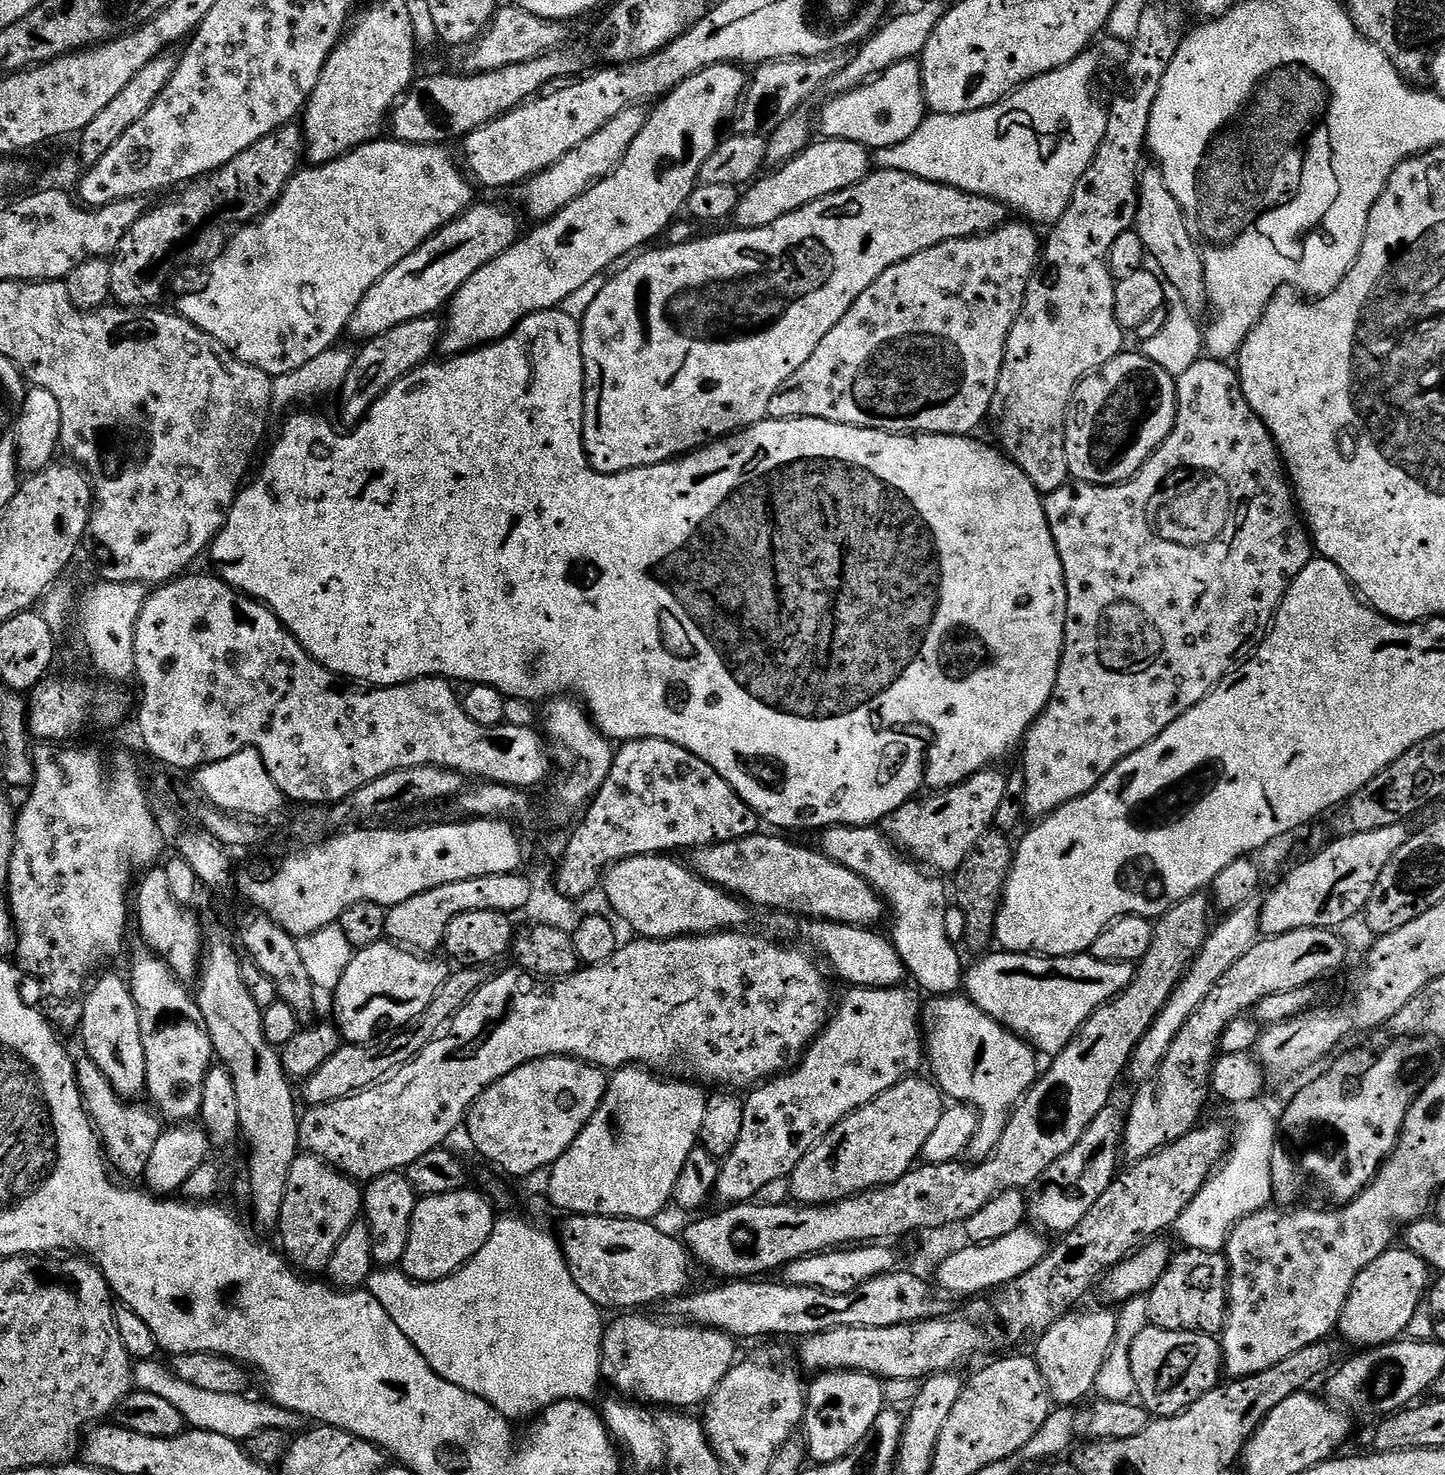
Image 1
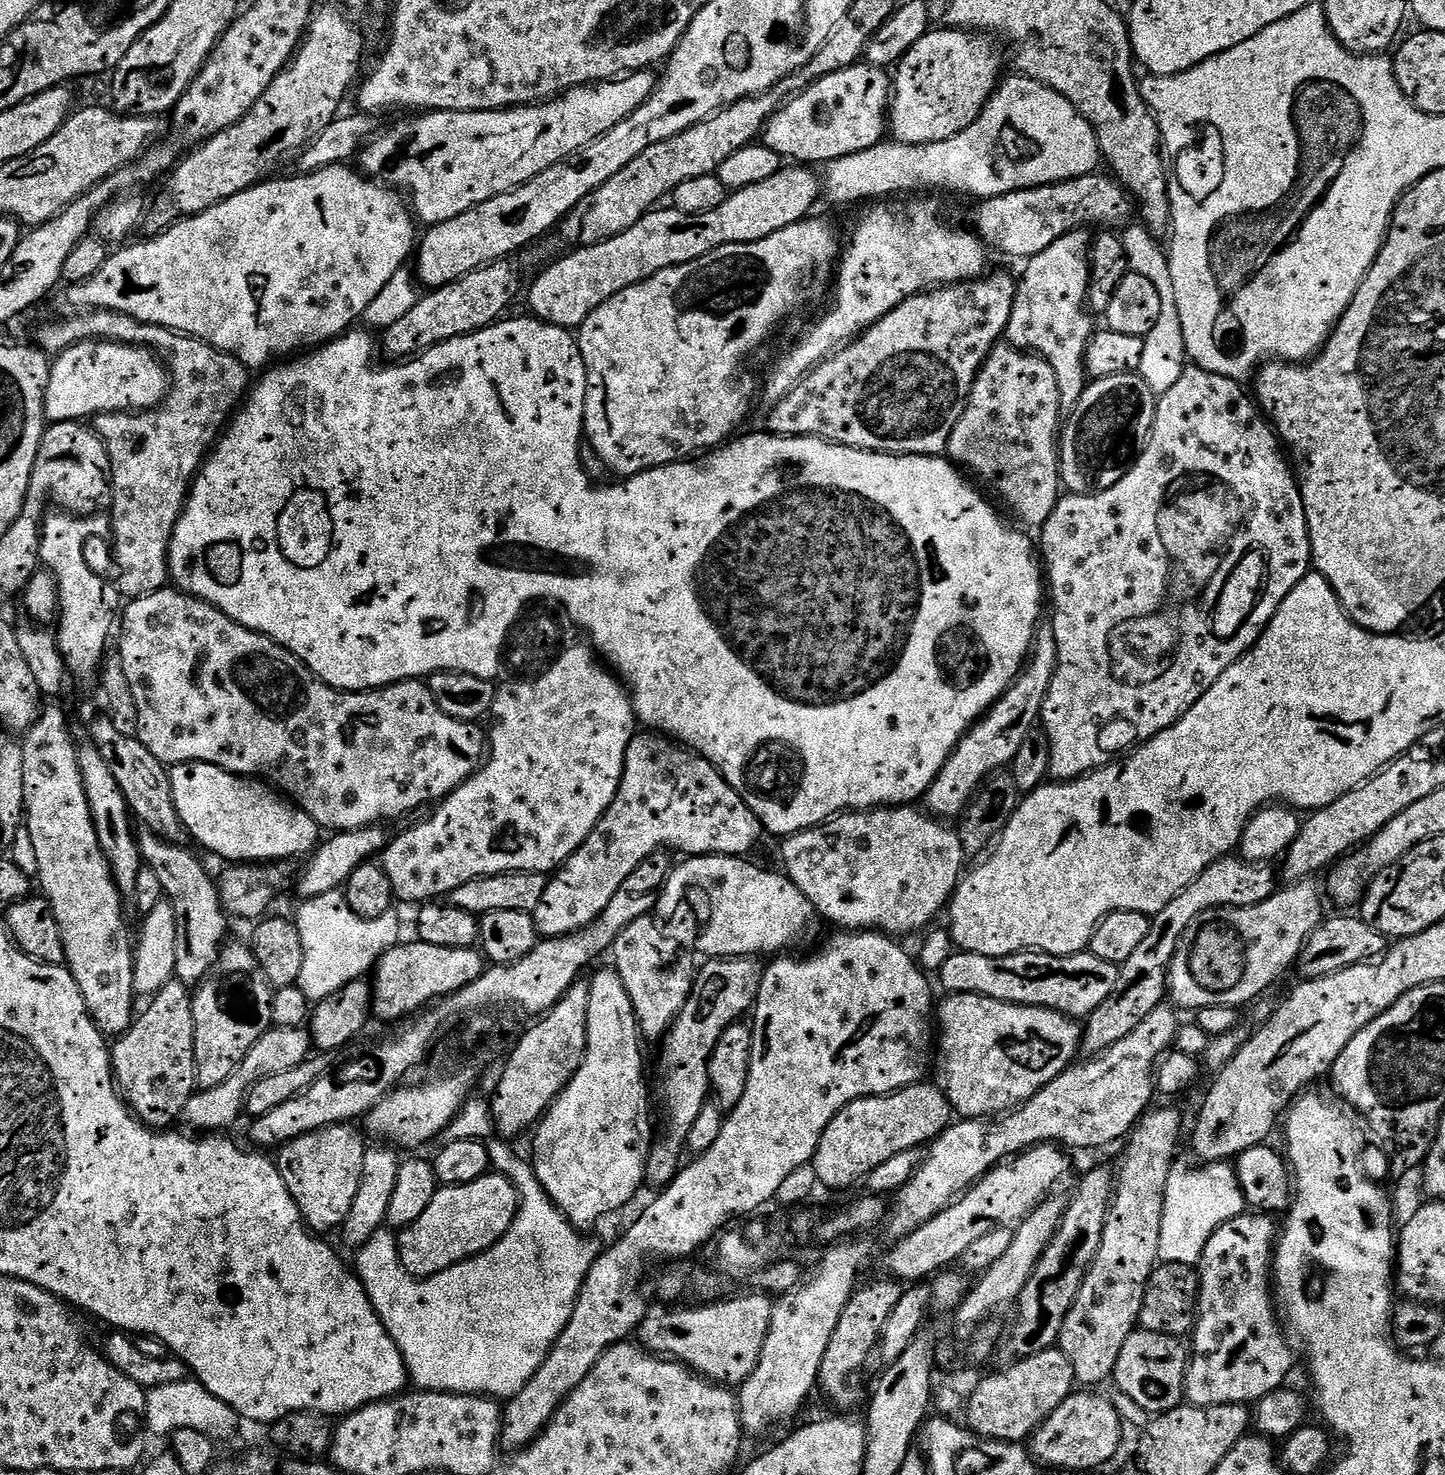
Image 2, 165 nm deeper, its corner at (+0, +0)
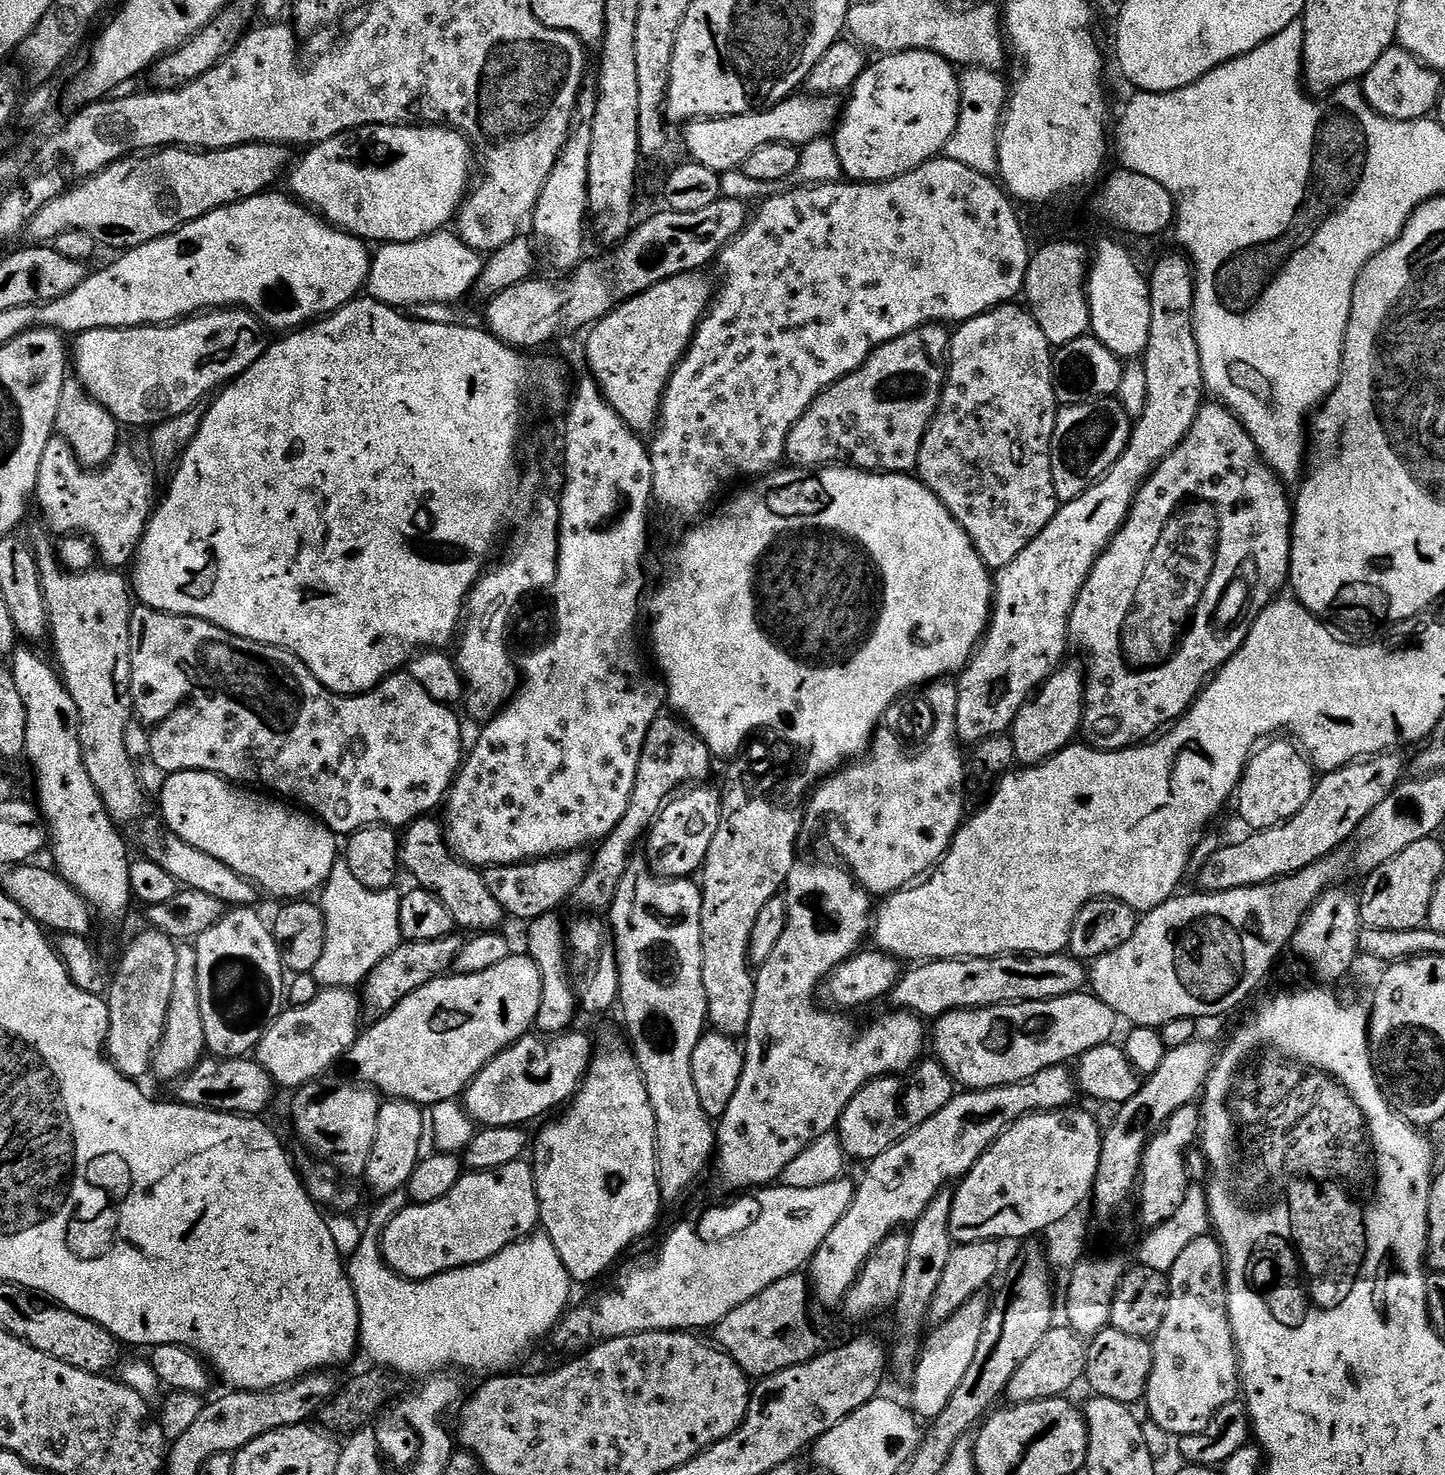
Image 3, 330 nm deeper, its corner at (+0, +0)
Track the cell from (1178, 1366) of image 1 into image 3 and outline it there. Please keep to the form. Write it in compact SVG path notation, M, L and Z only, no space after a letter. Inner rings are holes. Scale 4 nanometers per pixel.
M1109 1326L1091 1337L1087 1351L1086 1383L1093 1388L1091 1391L1095 1395L1114 1398L1114 1402L1129 1406L1136 1406L1136 1403L1139 1405L1143 1401L1152 1369L1152 1346L1147 1339L1122 1334L1122 1330Z

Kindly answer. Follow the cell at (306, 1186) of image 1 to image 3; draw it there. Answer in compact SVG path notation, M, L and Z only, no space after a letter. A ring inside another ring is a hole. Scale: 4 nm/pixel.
M313 1082L295 1089L292 1100L292 1128L304 1148L312 1156L325 1160L332 1168L337 1168L344 1176L363 1177L366 1166L370 1162L370 1150L374 1150L374 1134L378 1134L378 1110L382 1100L371 1087L363 1083L356 1084L324 1084Z

